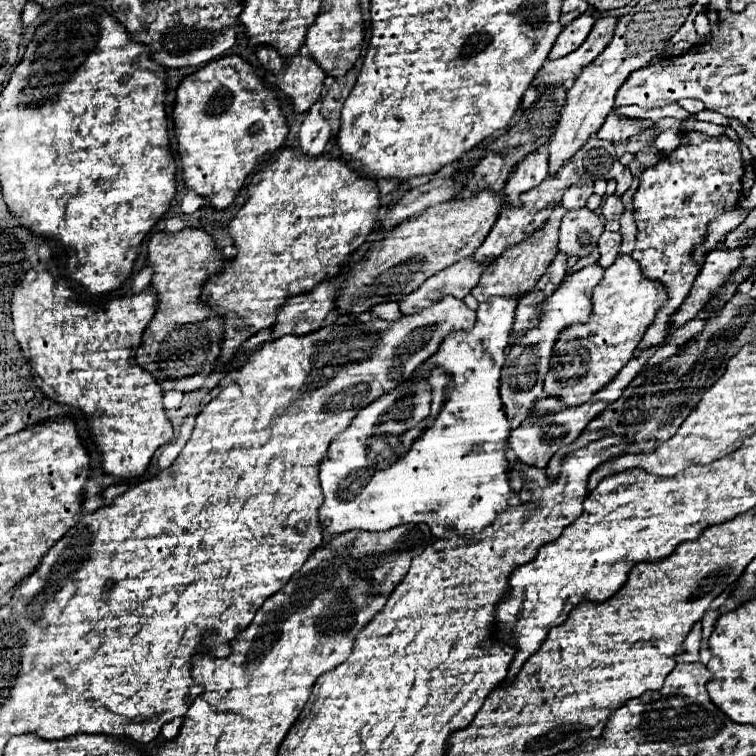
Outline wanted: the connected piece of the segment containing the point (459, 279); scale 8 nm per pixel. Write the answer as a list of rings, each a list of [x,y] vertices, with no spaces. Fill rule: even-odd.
[[[461,259],[461,263],[455,263],[453,267],[429,277],[417,291],[409,293],[399,303],[399,311],[403,315],[413,315],[431,307],[433,303],[441,301],[447,295],[463,299],[479,283],[479,277],[485,271],[485,267],[487,267],[485,263],[473,263],[473,259]]]

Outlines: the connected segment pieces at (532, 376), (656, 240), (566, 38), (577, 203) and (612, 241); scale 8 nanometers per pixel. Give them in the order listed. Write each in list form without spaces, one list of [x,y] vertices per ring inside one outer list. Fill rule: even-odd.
[[[597,263],[583,267],[581,271],[563,279],[559,289],[549,299],[545,299],[545,303],[541,307],[543,317],[541,317],[539,327],[527,331],[527,335],[523,335],[519,339],[519,343],[515,343],[507,349],[507,361],[505,361],[503,373],[501,373],[501,399],[503,399],[509,421],[523,423],[529,417],[533,401],[539,399],[543,393],[543,379],[549,371],[549,355],[553,351],[553,343],[557,341],[557,335],[569,323],[583,323],[585,319],[589,319],[591,291],[601,279],[603,279],[603,269]]]
[[[683,133],[681,145],[669,155],[663,157],[663,161],[639,177],[639,189],[633,195],[633,217],[637,223],[637,247],[631,253],[631,257],[641,265],[641,271],[647,279],[659,281],[667,291],[667,303],[657,311],[655,321],[647,327],[641,343],[637,345],[637,351],[633,351],[633,357],[643,353],[645,349],[657,347],[663,343],[663,339],[669,335],[671,315],[683,305],[685,297],[689,295],[695,277],[699,275],[699,265],[693,261],[693,249],[695,245],[705,243],[707,237],[707,225],[721,215],[723,211],[733,211],[739,195],[741,195],[741,179],[743,179],[743,159],[739,145],[733,143],[729,137],[705,137],[701,133]]]
[[[581,15],[573,23],[569,23],[569,27],[565,27],[561,31],[561,35],[557,37],[557,41],[549,53],[549,59],[559,59],[559,57],[565,57],[571,51],[575,51],[587,39],[593,23],[595,23],[595,19],[591,15]]]
[[[573,185],[569,187],[569,191],[565,191],[561,205],[565,209],[581,209],[581,207],[587,207],[587,199],[591,195],[593,195],[591,185]]]
[[[605,231],[599,239],[599,261],[603,269],[607,269],[612,265],[619,255],[619,245],[621,245],[621,233],[611,233],[611,231]]]

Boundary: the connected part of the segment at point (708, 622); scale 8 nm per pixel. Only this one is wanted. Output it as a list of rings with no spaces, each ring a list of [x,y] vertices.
[[[719,609],[709,611],[709,613],[703,617],[703,621],[701,621],[701,625],[703,625],[703,641],[709,639],[709,635],[713,633],[713,627],[715,627],[715,623],[717,623],[717,617],[719,617]]]

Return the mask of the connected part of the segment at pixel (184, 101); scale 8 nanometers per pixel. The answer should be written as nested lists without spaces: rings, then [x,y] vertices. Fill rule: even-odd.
[[[225,55],[215,59],[193,75],[185,77],[177,89],[173,119],[179,143],[177,151],[183,161],[185,185],[201,197],[209,197],[215,209],[227,209],[235,201],[239,189],[245,185],[245,179],[253,173],[257,157],[279,149],[289,133],[287,117],[281,115],[277,91],[265,83],[263,71],[257,71],[239,55]]]

